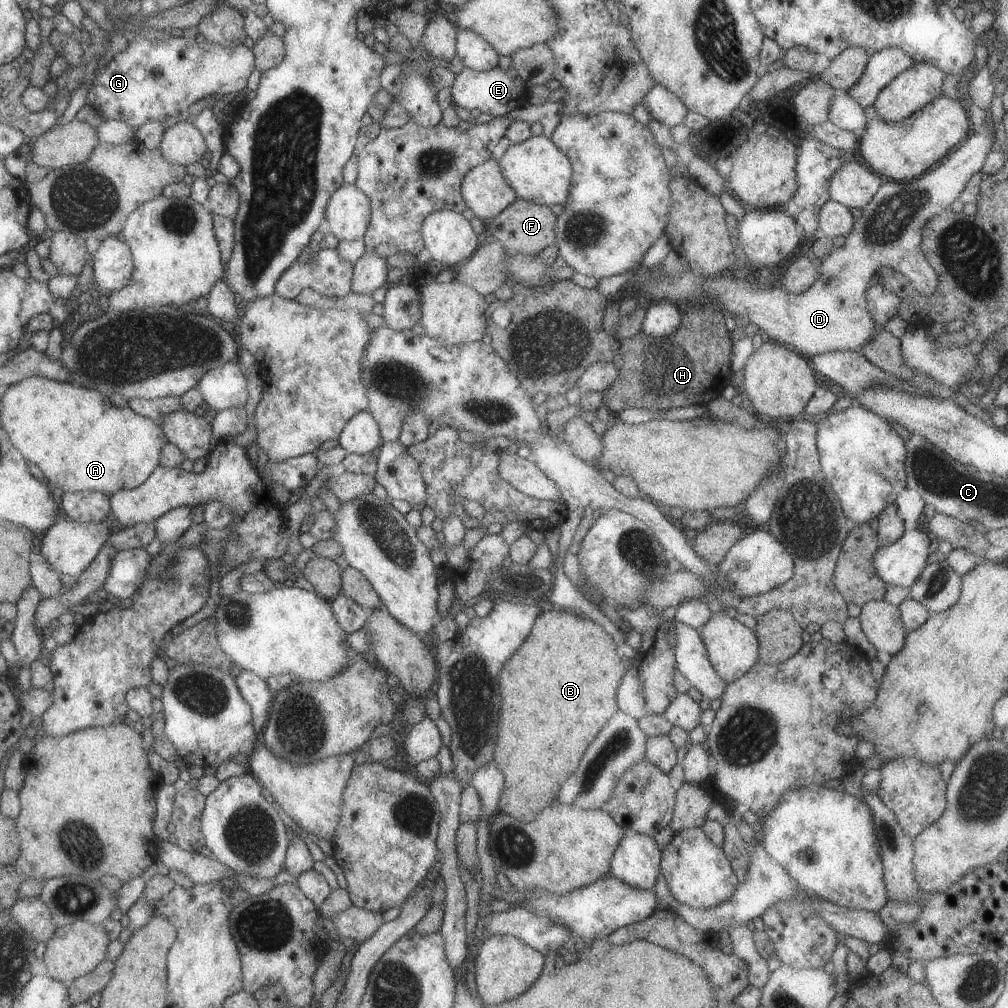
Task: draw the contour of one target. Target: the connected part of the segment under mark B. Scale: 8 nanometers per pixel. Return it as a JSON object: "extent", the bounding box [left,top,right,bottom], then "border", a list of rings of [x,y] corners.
{"extent":[493,606,627,823],"border":[[[546,606],[535,617],[523,644],[519,645],[499,671],[499,694],[503,702],[501,716],[498,716],[493,760],[503,773],[504,787],[498,800],[498,811],[528,823],[555,802],[558,790],[566,778],[575,772],[589,742],[618,711],[616,690],[627,668],[615,653],[616,647],[602,626],[591,619],[579,617],[577,613]]]}

